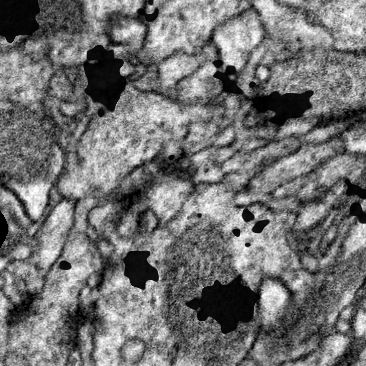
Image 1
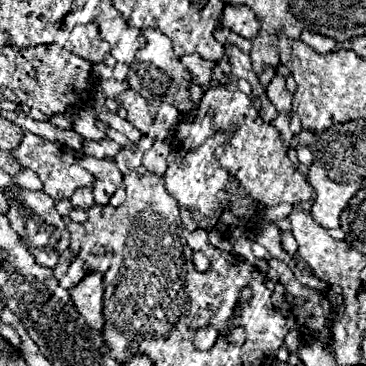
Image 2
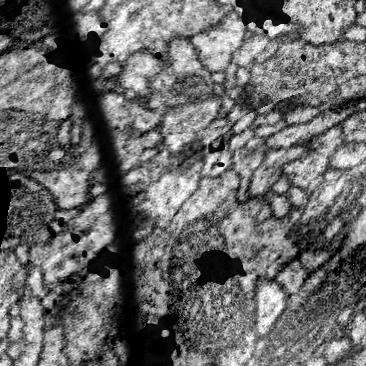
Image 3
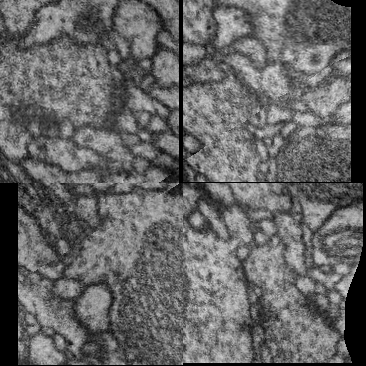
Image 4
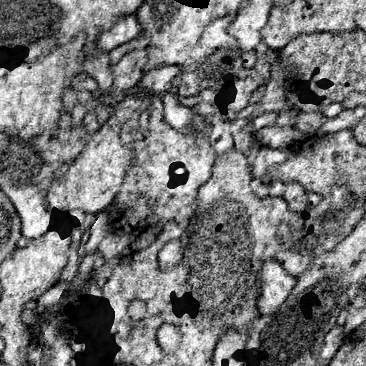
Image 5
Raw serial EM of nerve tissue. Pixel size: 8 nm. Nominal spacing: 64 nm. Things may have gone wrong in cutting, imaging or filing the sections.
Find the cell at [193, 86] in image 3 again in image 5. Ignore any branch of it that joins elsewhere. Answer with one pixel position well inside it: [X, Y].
[212, 61]

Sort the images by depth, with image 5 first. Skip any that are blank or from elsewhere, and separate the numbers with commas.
5, 2, 3, 1, 4

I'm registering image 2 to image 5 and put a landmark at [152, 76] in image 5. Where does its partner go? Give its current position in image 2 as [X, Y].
[209, 67]

